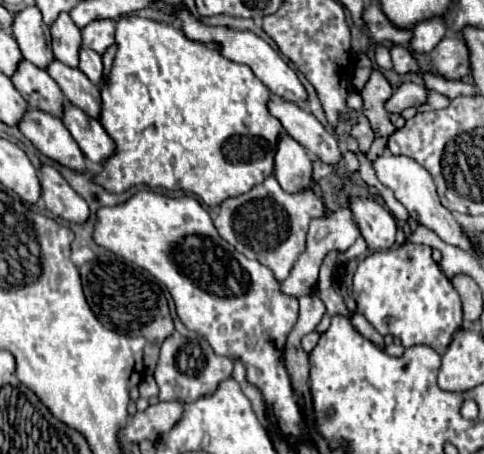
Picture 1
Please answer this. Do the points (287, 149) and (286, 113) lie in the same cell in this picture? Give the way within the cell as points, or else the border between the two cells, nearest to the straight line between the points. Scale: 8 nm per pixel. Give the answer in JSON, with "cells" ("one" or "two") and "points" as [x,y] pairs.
{"cells":"two","points":[[283,133],[289,134],[296,142],[304,146],[313,159]]}

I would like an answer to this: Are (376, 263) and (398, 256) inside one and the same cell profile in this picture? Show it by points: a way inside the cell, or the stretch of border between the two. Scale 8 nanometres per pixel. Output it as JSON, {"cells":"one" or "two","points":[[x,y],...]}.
{"cells":"one","points":[[377,262]]}

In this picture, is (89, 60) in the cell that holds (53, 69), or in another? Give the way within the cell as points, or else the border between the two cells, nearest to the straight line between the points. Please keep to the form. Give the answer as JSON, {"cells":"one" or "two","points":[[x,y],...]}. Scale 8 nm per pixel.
{"cells":"two","points":[[78,68],[84,74],[86,74],[86,76],[94,84],[96,84],[96,86],[101,87]]}

